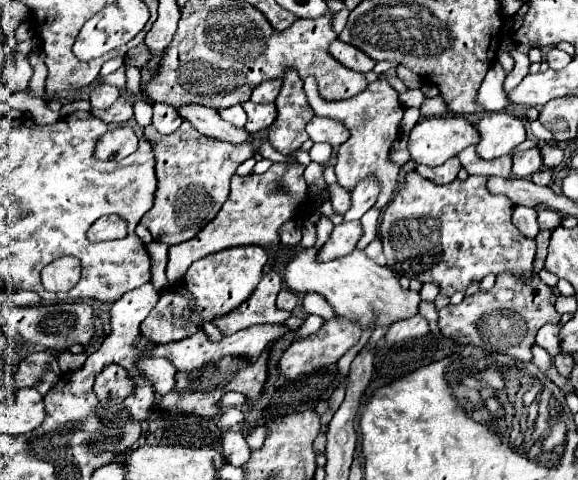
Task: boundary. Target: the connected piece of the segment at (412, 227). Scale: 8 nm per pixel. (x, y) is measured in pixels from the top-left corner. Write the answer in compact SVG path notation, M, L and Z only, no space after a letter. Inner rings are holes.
M411 170L405 174L403 184L399 184L393 200L387 204L387 210L383 210L381 216L379 234L387 266L399 274L405 274L405 268L409 268L409 276L421 282L439 282L445 296L451 296L457 290L467 290L471 282L481 280L489 272L501 274L511 270L517 278L527 282L533 270L535 238L523 238L523 234L519 234L517 226L511 222L513 208L515 206L507 196L491 194L487 190L485 176L469 176L465 182L453 180L451 184L441 186Z

